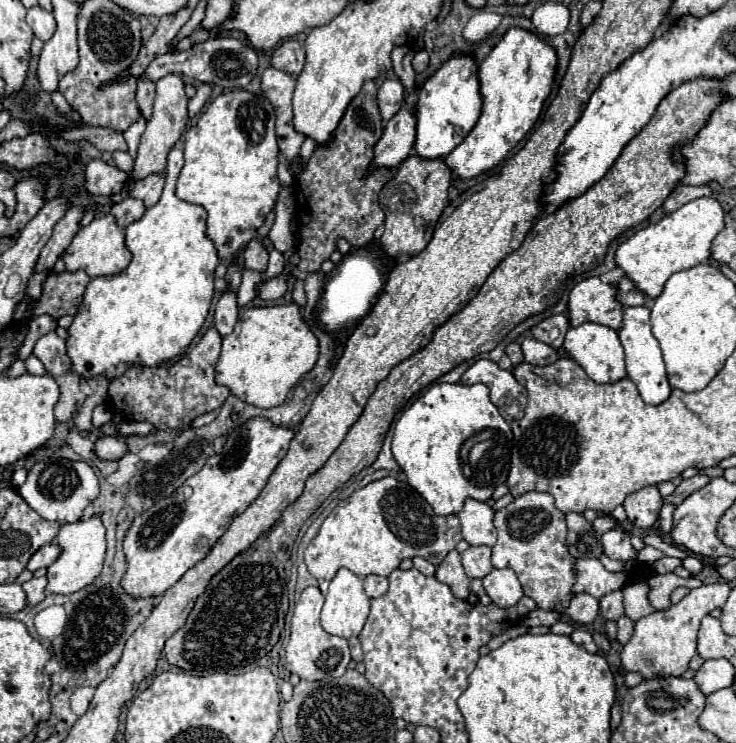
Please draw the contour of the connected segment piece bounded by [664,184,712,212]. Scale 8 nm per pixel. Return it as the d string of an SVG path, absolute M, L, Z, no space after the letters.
M680 184L676 186L676 190L666 198L664 202L664 208L666 212L674 212L676 208L696 200L696 198L702 198L702 196L712 196L712 188L702 184L702 186L686 186L686 184Z

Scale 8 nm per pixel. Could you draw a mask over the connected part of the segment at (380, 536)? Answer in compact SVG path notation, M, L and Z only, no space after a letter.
M382 478L358 488L330 512L320 532L308 544L304 562L314 578L324 580L332 580L338 568L348 568L360 578L368 574L390 576L404 558L422 556L438 566L460 540L460 520L456 514L436 516L412 486L396 478Z

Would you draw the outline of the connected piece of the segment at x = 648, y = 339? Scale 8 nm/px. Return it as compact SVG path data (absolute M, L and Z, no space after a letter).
M646 306L624 308L624 322L622 322L622 330L618 334L620 334L620 342L624 346L624 352L626 352L628 378L638 386L638 392L646 404L662 404L670 396L672 388L668 384L662 350L650 330L650 310Z

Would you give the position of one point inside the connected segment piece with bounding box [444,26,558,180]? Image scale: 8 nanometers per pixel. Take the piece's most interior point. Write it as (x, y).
(517, 76)

